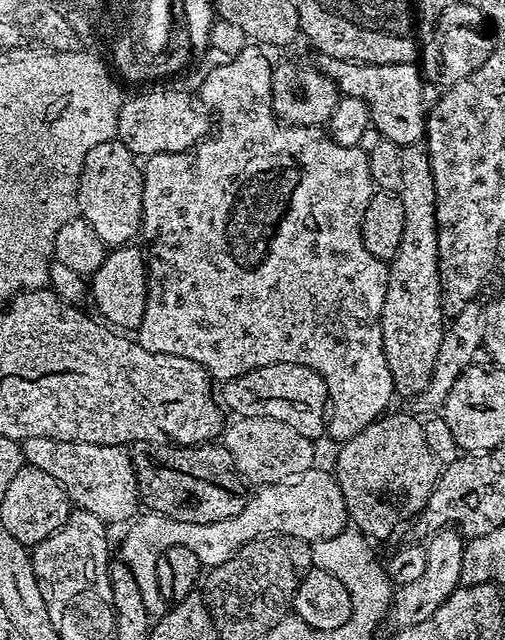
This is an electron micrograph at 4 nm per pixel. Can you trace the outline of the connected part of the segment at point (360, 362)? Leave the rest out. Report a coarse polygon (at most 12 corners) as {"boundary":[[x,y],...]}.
{"boundary":[[255,45],[217,130],[146,156],[137,341],[296,363],[352,439],[397,395],[367,152],[280,121]]}

